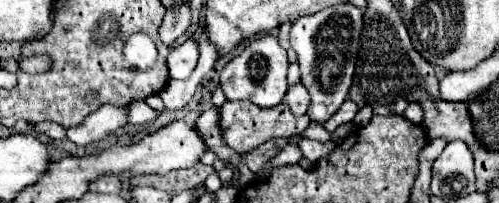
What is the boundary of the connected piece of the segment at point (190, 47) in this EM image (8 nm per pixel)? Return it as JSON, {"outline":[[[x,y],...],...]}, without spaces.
{"outline":[[[188,38],[184,44],[176,46],[170,56],[168,56],[168,68],[170,68],[170,78],[184,80],[188,78],[198,62],[198,42],[194,38]]]}

